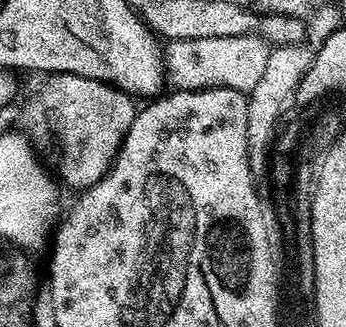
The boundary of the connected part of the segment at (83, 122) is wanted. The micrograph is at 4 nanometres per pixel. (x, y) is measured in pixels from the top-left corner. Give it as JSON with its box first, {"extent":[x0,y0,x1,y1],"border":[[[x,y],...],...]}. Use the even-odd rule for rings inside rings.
{"extent":[25,73,136,190],"border":[[[53,73],[45,80],[48,81],[43,88],[26,104],[25,135],[29,136],[35,149],[43,153],[54,152],[54,164],[58,167],[57,175],[63,185],[71,184],[72,187],[78,188],[77,190],[88,189],[100,182],[100,178],[117,158],[122,141],[125,140],[136,115],[136,107],[134,108],[133,104],[135,101],[121,88],[100,83],[96,79],[84,78],[82,75]]]}

